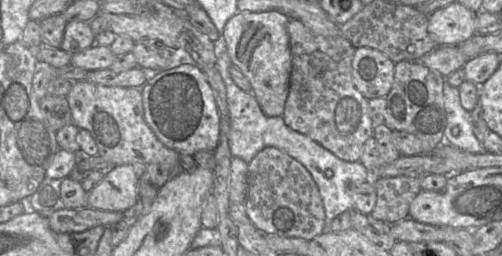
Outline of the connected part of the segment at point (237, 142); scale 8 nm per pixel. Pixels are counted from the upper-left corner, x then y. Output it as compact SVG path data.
M223 35L216 43L216 67L226 85L230 114L229 146L232 157L250 163L266 147L275 147L300 162L311 174L321 195L325 210L325 230L332 221L347 210L355 209L355 201L350 194L349 184L363 183L372 178L370 171L360 162L344 161L310 137L290 129L282 117L269 117L262 111L255 95L239 88L230 74L232 65Z

